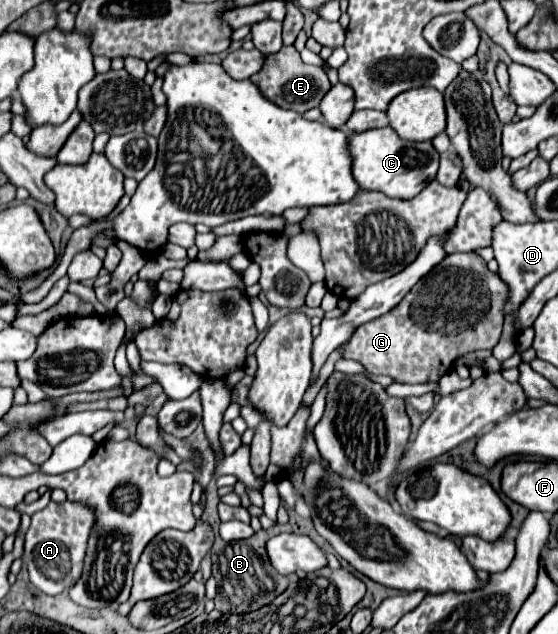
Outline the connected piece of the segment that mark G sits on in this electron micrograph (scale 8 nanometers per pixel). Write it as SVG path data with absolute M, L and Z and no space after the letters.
M478 253L446 255L444 261L424 275L392 311L360 325L350 341L342 347L342 357L362 363L362 367L372 375L390 375L398 383L438 381L462 353L492 349L500 341L506 295L506 283L498 277L498 273L488 271L486 261Z

